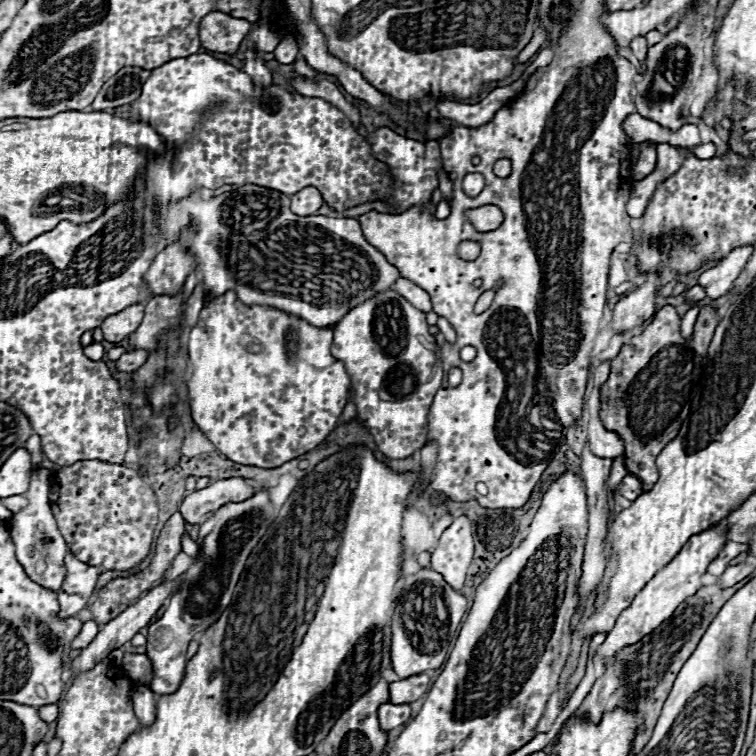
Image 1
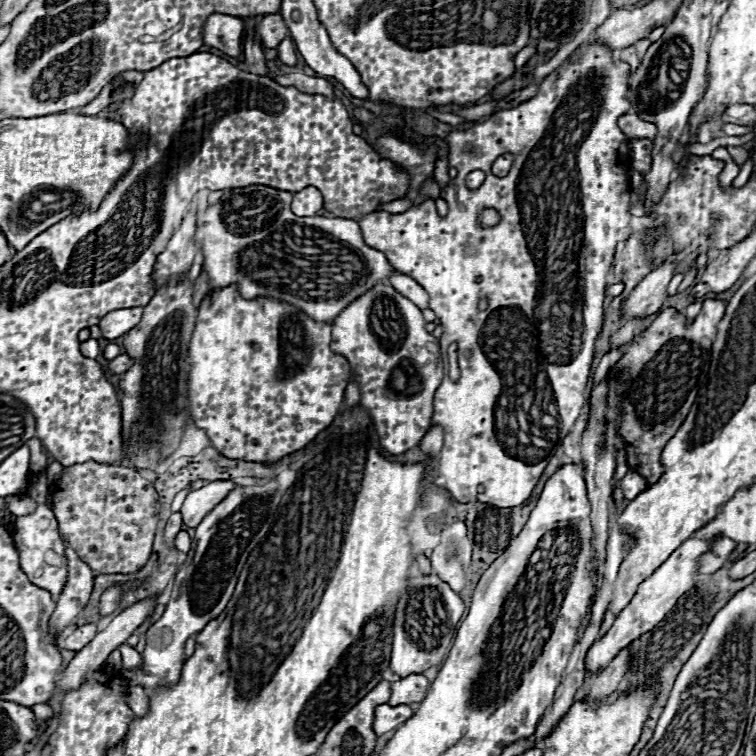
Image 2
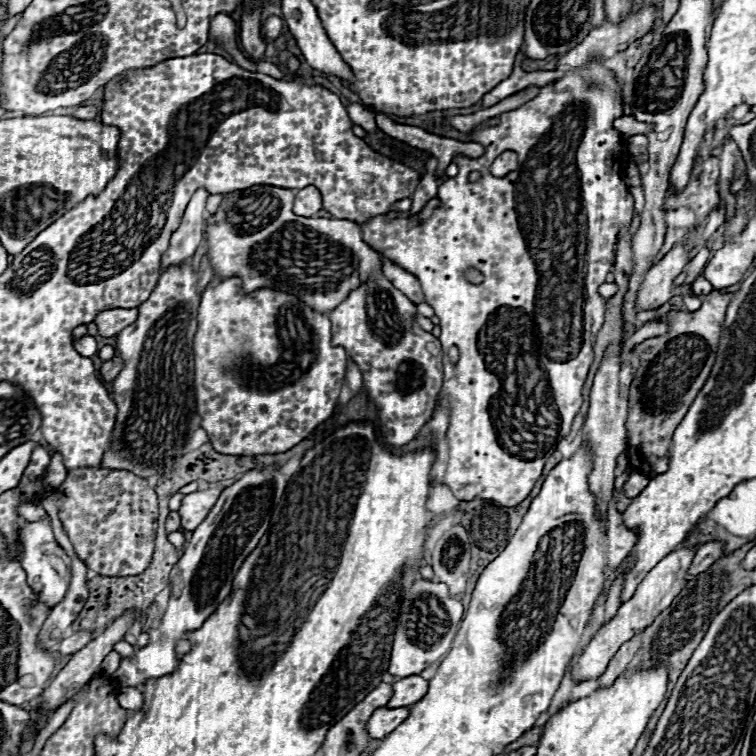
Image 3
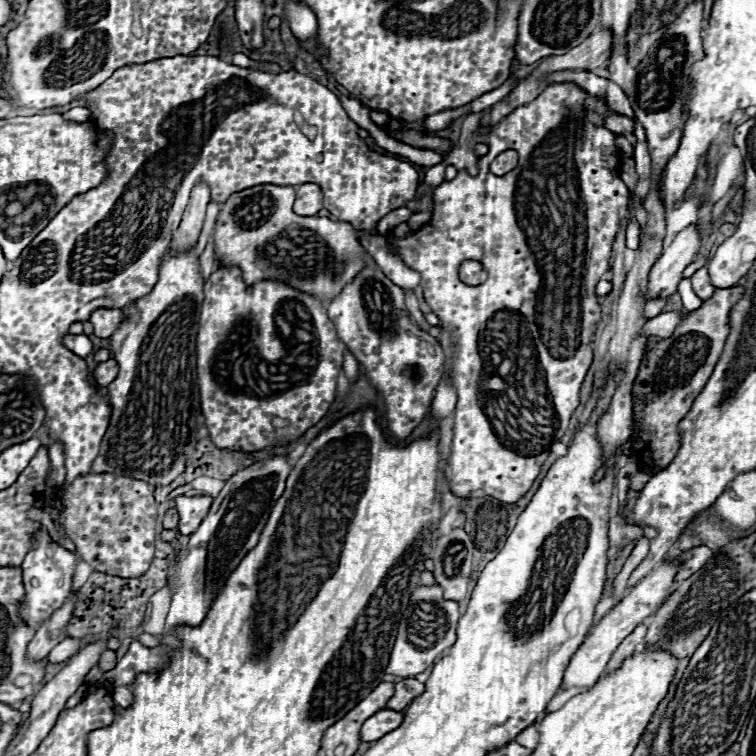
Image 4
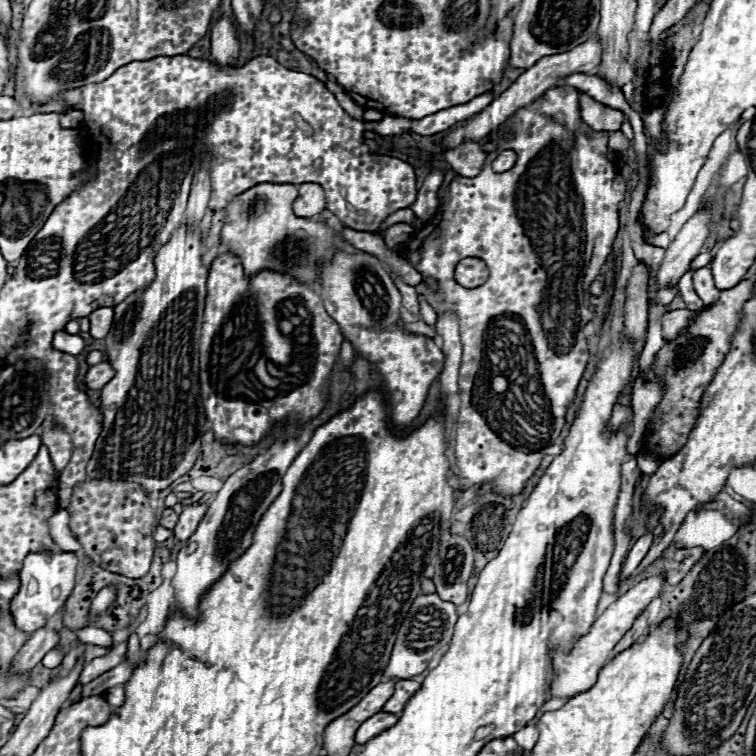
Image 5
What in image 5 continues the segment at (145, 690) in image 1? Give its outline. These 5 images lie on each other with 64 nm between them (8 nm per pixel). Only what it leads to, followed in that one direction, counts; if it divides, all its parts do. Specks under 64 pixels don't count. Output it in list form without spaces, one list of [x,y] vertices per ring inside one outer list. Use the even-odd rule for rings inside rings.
[[[124,686],[110,688],[110,690],[104,694],[104,698],[108,700],[110,706],[120,706],[120,704],[124,704]]]

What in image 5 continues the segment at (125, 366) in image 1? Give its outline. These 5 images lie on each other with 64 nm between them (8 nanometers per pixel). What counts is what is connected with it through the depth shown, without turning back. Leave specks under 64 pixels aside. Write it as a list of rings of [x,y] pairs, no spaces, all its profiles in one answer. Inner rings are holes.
[[[100,362],[96,366],[90,366],[88,374],[84,376],[84,384],[90,390],[100,390],[104,388],[104,384],[108,384],[108,380],[112,380],[114,376],[114,368],[110,362]]]

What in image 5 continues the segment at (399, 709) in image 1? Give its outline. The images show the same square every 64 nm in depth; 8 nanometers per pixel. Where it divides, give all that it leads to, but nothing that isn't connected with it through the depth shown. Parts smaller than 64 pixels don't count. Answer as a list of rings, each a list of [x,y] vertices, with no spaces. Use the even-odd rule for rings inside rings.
[[[378,712],[372,718],[368,718],[366,722],[362,722],[362,726],[356,732],[356,744],[366,744],[368,740],[372,740],[372,736],[378,736],[380,732],[392,728],[392,724],[396,724],[398,716],[390,714],[390,712]]]

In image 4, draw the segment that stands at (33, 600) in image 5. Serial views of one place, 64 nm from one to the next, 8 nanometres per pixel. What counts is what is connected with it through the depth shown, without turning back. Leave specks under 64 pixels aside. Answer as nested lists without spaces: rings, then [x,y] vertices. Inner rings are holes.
[[[40,530],[32,534],[32,548],[28,550],[22,562],[26,596],[20,604],[20,616],[28,626],[42,624],[54,610],[58,610],[66,602],[72,590],[72,576],[74,576],[76,564],[78,564],[78,556],[60,548],[56,542],[52,542],[48,530]]]

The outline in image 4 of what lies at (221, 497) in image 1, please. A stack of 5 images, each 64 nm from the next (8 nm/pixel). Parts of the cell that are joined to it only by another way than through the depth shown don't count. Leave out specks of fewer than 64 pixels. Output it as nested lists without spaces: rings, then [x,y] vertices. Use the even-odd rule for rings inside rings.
[[[178,496],[176,498],[176,510],[180,514],[180,524],[178,532],[180,534],[192,534],[198,526],[200,520],[208,514],[208,508],[212,504],[212,496]]]

